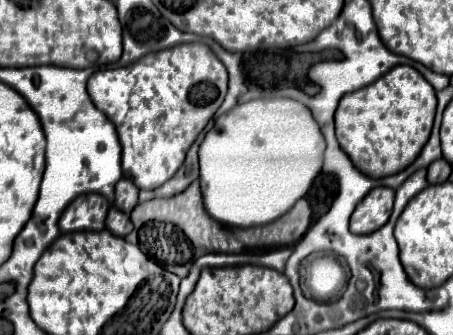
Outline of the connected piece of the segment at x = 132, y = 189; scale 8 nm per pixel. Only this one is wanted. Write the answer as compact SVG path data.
M122 178L118 184L116 184L116 198L114 198L114 206L120 208L122 212L130 214L132 208L136 206L138 202L138 188L132 184L132 180L128 178Z

